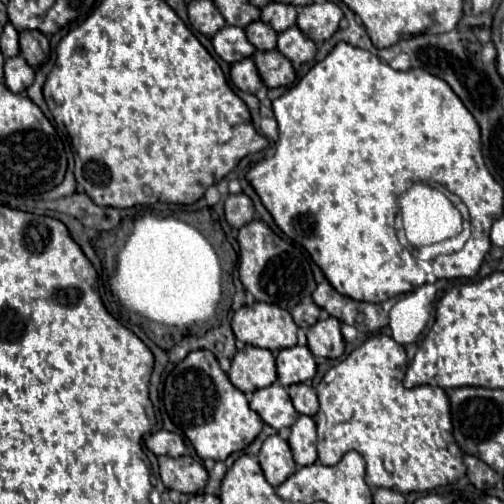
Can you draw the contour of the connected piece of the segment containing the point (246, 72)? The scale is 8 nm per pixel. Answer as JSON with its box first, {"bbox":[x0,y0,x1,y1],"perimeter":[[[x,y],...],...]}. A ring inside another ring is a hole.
{"bbox":[230,58,262,94],"perimeter":[[[244,58],[244,60],[236,62],[236,64],[232,64],[230,78],[240,90],[250,92],[250,94],[256,94],[256,90],[262,86],[262,80],[260,80],[260,74],[256,70],[256,64],[250,58]]]}

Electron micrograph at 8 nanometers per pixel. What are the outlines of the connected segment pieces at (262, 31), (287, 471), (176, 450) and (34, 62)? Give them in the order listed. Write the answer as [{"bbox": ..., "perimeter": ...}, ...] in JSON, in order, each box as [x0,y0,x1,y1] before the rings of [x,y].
[{"bbox":[246,20,278,50],"perimeter":[[[260,20],[246,26],[246,36],[258,50],[274,50],[276,48],[276,38],[278,38],[276,30]]]},{"bbox":[258,434,296,486],"perimeter":[[[278,434],[268,436],[264,440],[264,444],[258,452],[258,460],[264,470],[266,480],[272,486],[280,486],[296,470],[288,442],[282,440]]]},{"bbox":[144,430,186,456],"perimeter":[[[158,430],[154,434],[148,434],[144,438],[144,444],[156,456],[160,456],[160,454],[166,454],[166,456],[182,456],[184,450],[186,450],[182,436],[172,434],[168,430]]]},{"bbox":[20,30,50,68],"perimeter":[[[38,30],[20,32],[20,54],[28,60],[32,68],[38,68],[50,54],[48,38]]]}]

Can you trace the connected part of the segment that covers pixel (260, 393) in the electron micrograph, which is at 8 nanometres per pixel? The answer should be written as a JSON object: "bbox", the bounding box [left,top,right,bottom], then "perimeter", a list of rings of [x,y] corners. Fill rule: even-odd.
{"bbox":[250,384,298,430],"perimeter":[[[272,384],[268,388],[260,388],[252,394],[250,408],[260,414],[260,418],[272,428],[280,430],[284,426],[292,426],[298,418],[298,412],[292,406],[292,400],[282,384]]]}

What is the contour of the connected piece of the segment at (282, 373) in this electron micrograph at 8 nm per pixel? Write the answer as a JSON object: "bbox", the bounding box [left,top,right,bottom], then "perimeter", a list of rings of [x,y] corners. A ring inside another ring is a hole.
{"bbox":[276,346,316,388],"perimeter":[[[308,346],[282,348],[276,356],[278,380],[288,388],[290,384],[312,380],[316,374],[316,362]]]}

